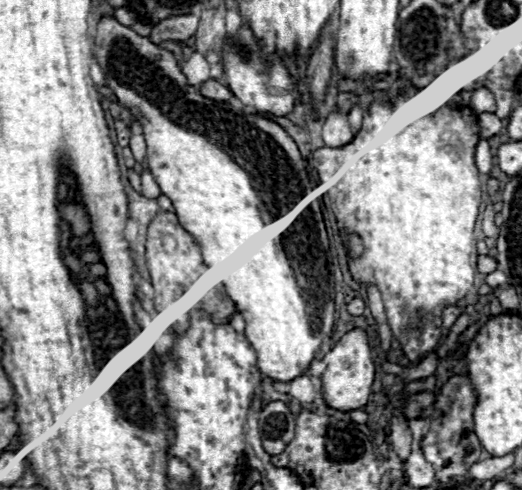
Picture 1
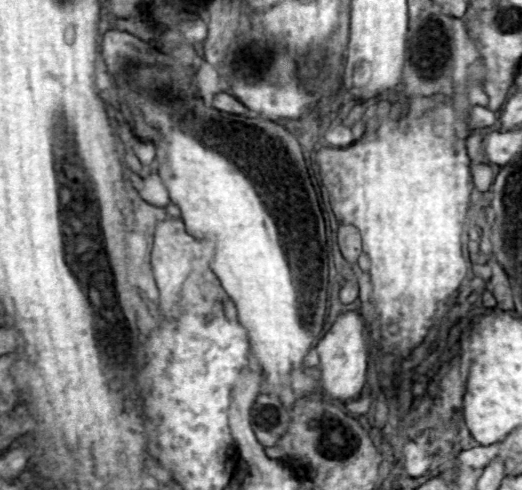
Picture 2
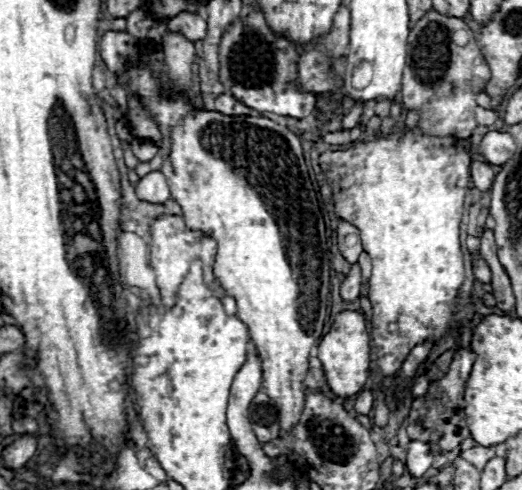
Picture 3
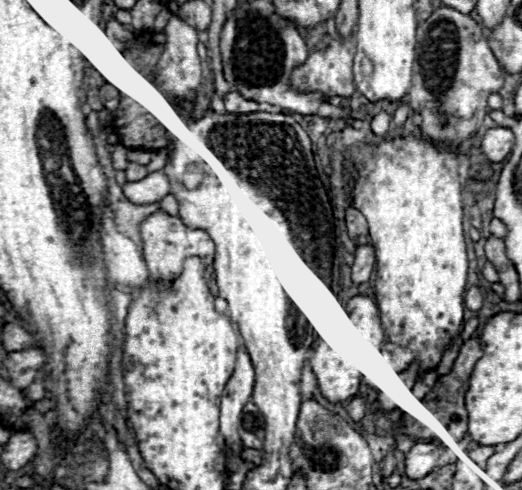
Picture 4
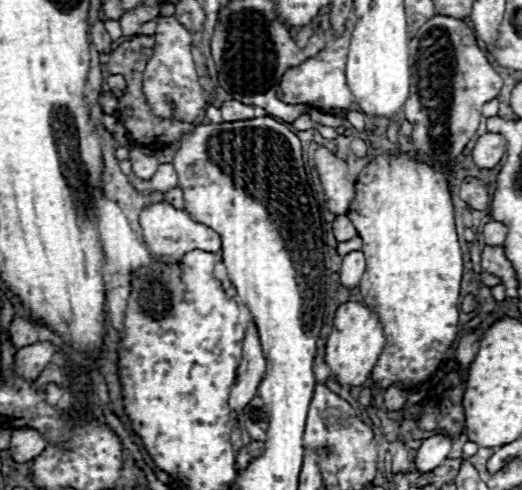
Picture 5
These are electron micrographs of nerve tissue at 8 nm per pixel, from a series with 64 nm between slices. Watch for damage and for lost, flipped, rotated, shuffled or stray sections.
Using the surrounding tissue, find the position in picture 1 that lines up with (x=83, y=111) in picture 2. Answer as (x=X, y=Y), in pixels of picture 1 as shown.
(x=77, y=104)

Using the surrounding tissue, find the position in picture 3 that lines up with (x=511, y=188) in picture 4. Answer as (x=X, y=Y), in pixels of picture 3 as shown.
(x=507, y=192)

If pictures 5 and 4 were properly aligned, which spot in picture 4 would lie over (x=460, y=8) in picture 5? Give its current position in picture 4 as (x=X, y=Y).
(x=466, y=2)

